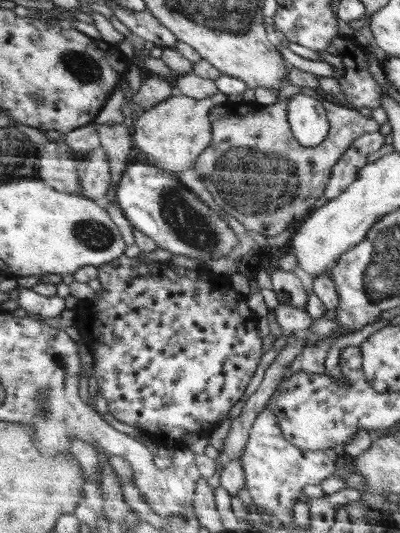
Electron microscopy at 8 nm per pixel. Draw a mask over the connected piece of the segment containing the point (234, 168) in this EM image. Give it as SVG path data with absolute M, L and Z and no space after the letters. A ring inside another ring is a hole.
M286 84L279 89L275 103L270 105L256 105L247 103L244 108L229 101L214 107L209 111L210 123L214 123L214 147L198 159L198 167L195 167L200 183L210 191L216 204L228 215L232 215L236 221L242 224L247 232L252 231L266 238L282 233L288 223L292 221L304 221L310 211L314 209L316 199L327 189L329 179L333 173L333 167L342 158L342 155L361 135L370 132L378 132L380 125L372 117L360 117L358 109L348 109L347 105L334 105L326 101L320 92L314 88L300 87L298 84ZM298 94L309 95L319 99L325 106L329 132L322 143L316 147L302 147L293 136L287 120L287 105L289 99Z

